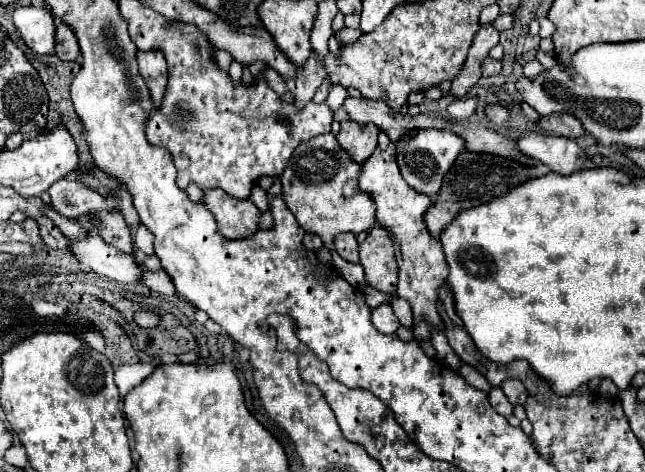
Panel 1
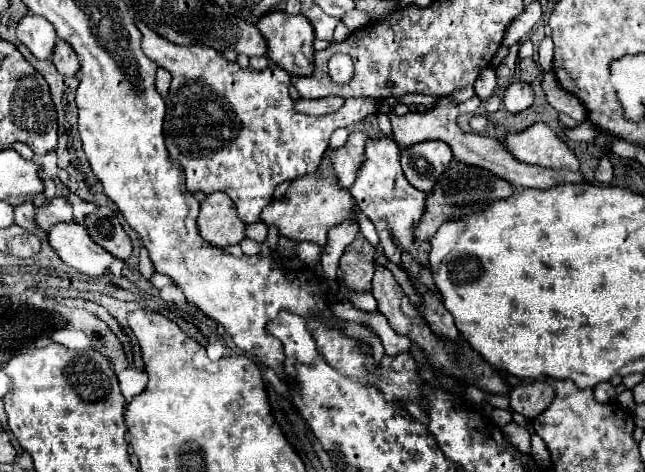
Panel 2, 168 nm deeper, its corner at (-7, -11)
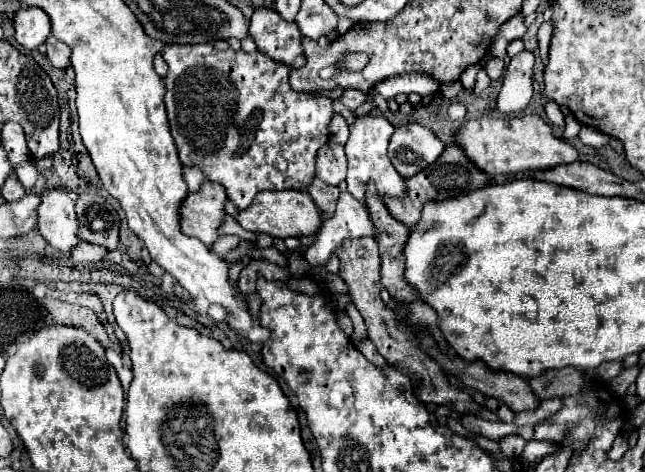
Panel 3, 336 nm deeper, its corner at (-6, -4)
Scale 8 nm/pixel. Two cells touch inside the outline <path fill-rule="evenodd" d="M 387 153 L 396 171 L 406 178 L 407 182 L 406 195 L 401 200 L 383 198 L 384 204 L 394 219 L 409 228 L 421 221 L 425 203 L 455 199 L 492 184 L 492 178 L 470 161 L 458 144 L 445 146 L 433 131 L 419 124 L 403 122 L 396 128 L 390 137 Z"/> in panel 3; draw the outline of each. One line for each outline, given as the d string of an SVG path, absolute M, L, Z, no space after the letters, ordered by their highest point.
M403 122L390 137L387 153L396 171L408 180L430 168L444 148L444 142L430 129Z
M450 144L445 146L442 156L438 157L430 168L424 169L415 177L409 177L406 182L406 195L401 200L394 200L394 198L383 198L383 200L394 219L406 227L413 228L421 221L425 203L455 199L458 196L485 189L490 184L492 184L492 178L470 161L458 144Z

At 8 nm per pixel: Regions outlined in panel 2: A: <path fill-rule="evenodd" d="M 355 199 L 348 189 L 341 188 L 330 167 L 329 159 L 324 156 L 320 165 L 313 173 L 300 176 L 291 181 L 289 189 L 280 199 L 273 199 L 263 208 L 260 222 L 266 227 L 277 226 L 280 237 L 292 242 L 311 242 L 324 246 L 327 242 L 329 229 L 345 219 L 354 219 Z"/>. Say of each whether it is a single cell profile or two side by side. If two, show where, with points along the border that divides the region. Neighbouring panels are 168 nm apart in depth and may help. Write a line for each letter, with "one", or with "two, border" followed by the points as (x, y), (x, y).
A: one

